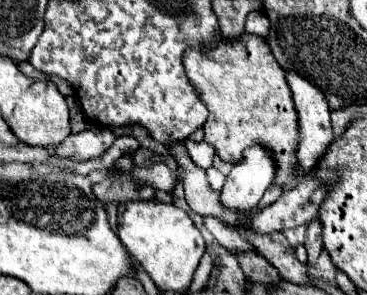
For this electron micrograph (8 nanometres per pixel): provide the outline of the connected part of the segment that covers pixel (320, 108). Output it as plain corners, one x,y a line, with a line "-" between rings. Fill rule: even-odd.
287,72
287,84
293,92
295,108
299,114
299,172
307,172
307,168
315,166
315,160
323,154
323,148
331,144
333,130
329,118
329,106
319,88
315,88
309,80
301,78
295,72

